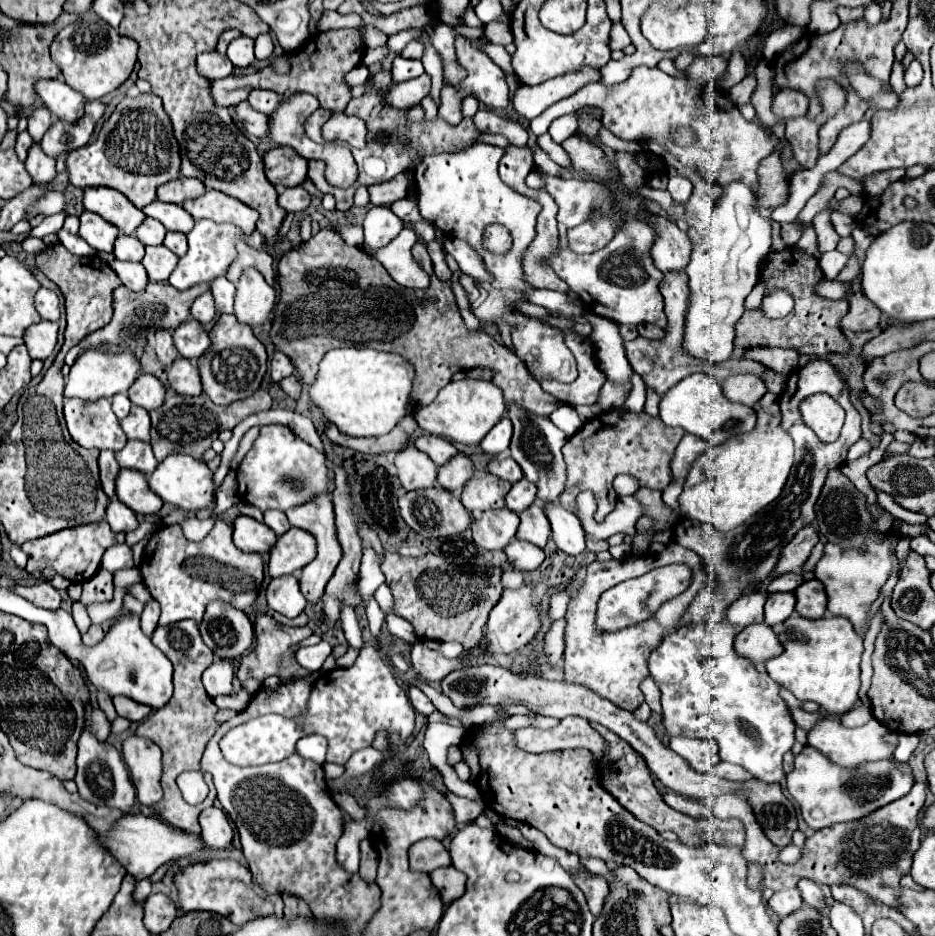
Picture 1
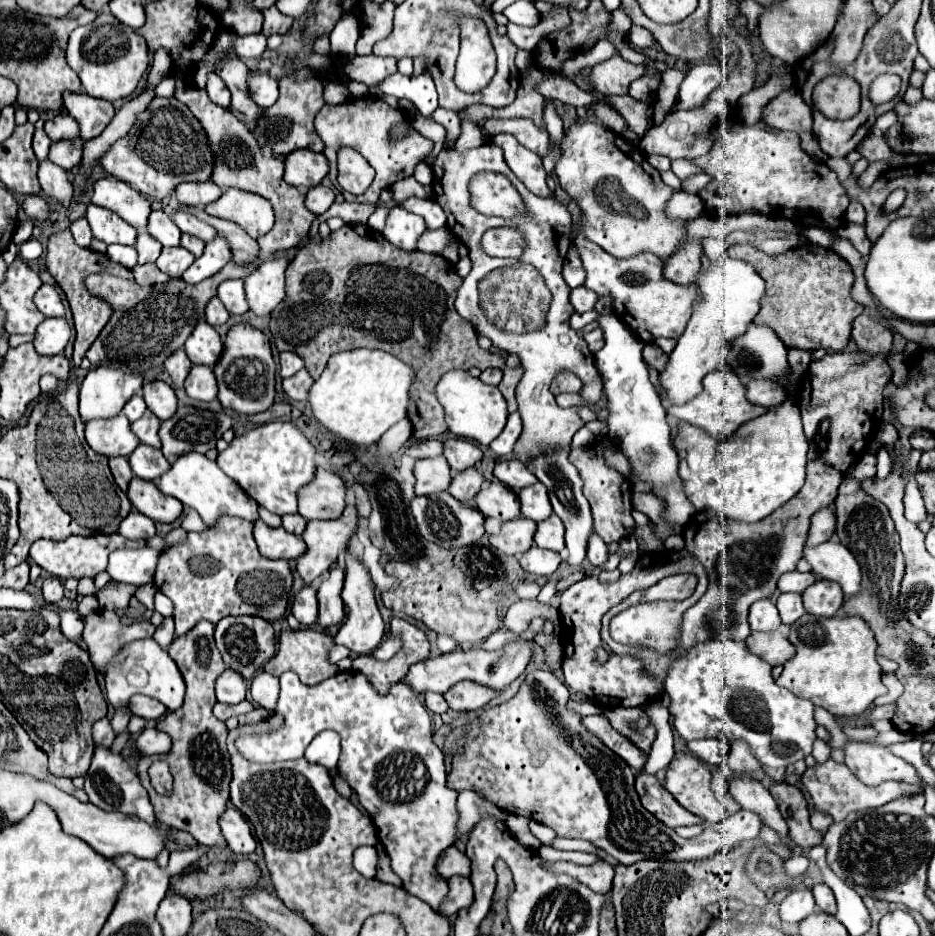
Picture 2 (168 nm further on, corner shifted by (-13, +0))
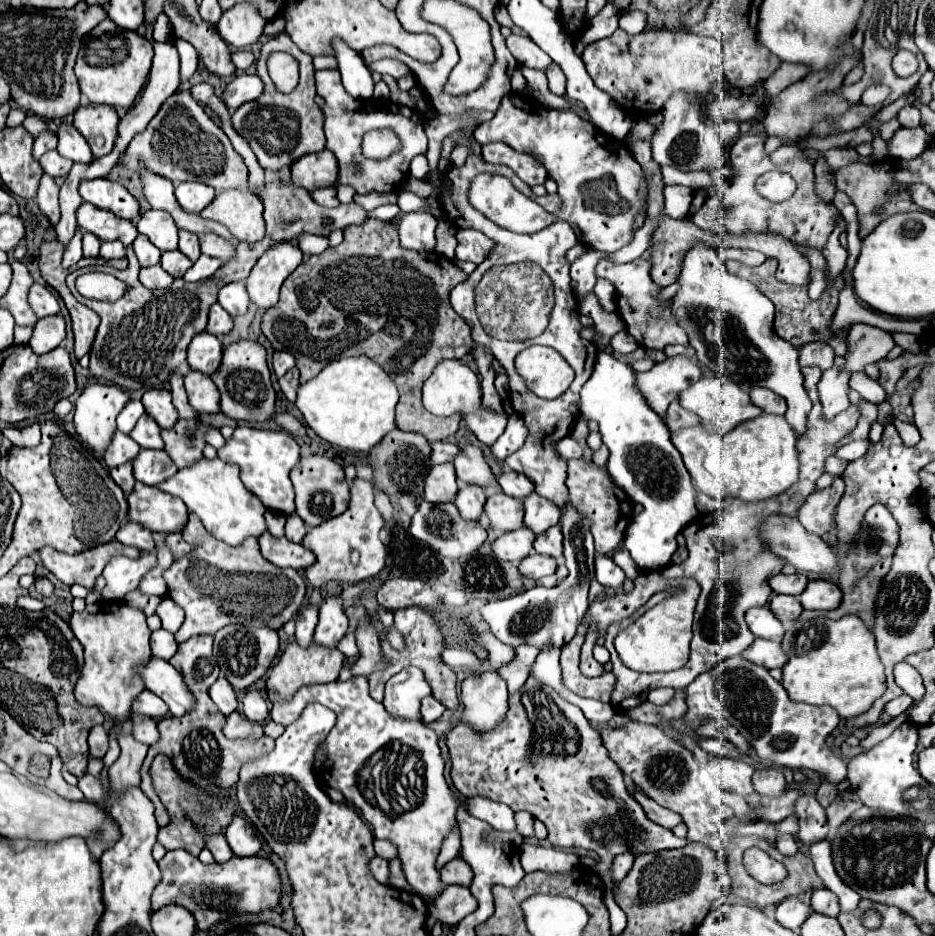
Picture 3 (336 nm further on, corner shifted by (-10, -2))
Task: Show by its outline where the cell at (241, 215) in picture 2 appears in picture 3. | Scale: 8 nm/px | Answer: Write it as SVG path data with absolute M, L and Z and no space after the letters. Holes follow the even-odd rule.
M223 191L209 207L201 211L201 217L217 221L229 229L237 241L255 243L265 237L263 203L251 191Z

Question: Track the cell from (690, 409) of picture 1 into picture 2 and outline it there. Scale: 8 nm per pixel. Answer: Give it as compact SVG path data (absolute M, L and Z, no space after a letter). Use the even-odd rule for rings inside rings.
M726 369L712 371L712 373L708 373L704 377L702 385L704 385L702 393L698 393L694 399L690 399L684 405L672 405L672 407L668 407L668 413L672 417L676 417L678 421L684 421L684 423L690 423L690 425L696 425L696 427L708 431L718 441L724 441L724 439L732 437L734 431L742 423L746 423L750 419L756 419L762 413L766 413L766 407L754 405L754 403L750 403L746 399L746 389L744 389L744 385L738 381L738 377L732 371L726 371Z

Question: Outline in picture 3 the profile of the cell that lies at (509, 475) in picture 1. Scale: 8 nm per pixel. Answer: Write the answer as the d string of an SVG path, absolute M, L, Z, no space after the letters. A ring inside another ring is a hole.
M507 469L499 479L499 485L503 489L505 495L515 497L515 499L525 499L529 493L533 493L533 485L527 477L523 477L521 473L515 473L511 469Z

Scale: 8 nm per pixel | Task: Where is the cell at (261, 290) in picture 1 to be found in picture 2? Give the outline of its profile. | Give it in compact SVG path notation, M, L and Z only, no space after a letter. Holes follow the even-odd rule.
M274 257L264 261L254 273L244 279L246 301L250 311L258 317L268 317L276 305L286 297L284 271L288 261L284 257Z

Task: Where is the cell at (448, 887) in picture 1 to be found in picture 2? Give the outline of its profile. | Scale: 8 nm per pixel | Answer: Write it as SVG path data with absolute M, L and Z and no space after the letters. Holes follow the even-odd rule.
M454 875L448 879L450 893L446 895L446 903L442 903L442 913L444 915L454 915L464 907L470 907L474 893L472 893L472 883L468 877Z

